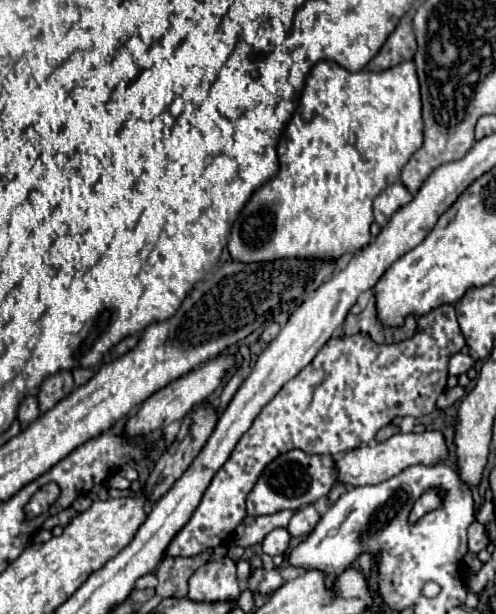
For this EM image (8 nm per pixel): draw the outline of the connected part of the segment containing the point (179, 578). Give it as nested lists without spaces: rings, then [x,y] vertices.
[[[205,551],[197,557],[165,557],[157,569],[157,595],[159,597],[187,597],[189,577],[213,557],[213,551]]]

